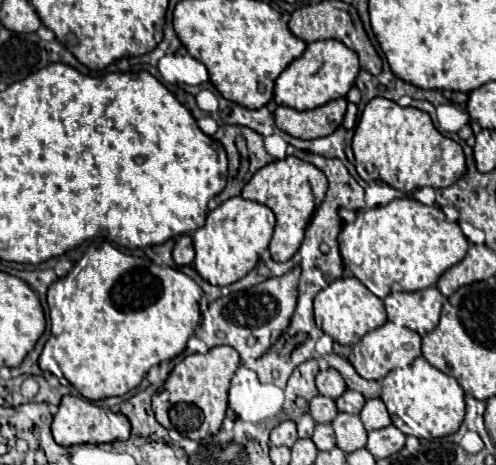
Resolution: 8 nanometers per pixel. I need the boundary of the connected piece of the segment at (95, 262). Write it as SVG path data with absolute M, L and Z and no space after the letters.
M96 241L92 243L81 259L74 263L72 271L54 281L50 287L48 287L48 307L50 307L50 323L51 334L46 342L42 353L38 359L38 365L43 371L52 373L57 378L64 377L68 379L68 383L86 399L90 401L96 401L96 399L106 399L106 397L116 397L116 395L126 395L130 389L138 387L140 381L144 379L144 375L148 373L148 369L152 365L158 365L160 361L166 361L166 359L174 359L178 357L184 349L186 349L186 341L190 337L190 333L194 335L198 323L200 323L200 301L202 297L202 289L196 285L196 281L192 281L188 275L184 275L182 271L178 269L172 269L172 267L162 267L162 265L156 265L152 263L150 259L142 259L142 257L134 257L134 255L126 255L122 251L118 251L112 243L108 241Z

